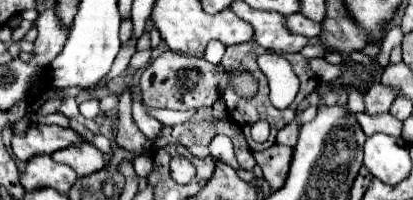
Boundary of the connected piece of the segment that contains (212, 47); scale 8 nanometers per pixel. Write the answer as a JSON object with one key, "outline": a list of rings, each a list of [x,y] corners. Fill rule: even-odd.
{"outline":[[[211,41],[209,45],[207,45],[207,49],[205,49],[205,59],[209,59],[211,63],[221,63],[221,57],[223,57],[223,53],[225,53],[225,45],[221,43],[221,41]]]}

